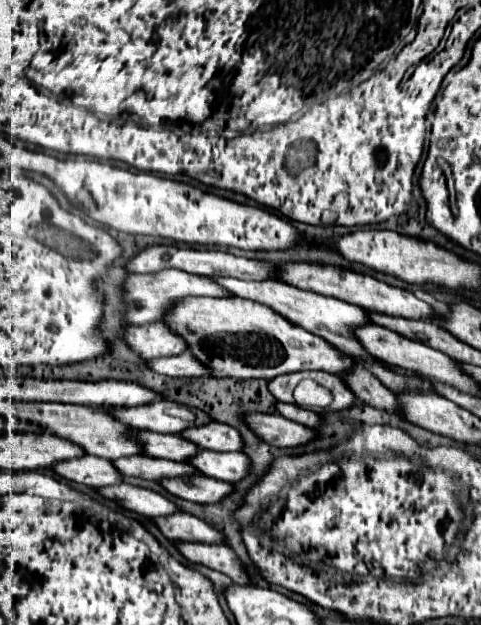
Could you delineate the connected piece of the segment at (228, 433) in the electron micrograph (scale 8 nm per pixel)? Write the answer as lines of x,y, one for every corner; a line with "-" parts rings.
211,422
207,426
199,426
197,430
187,430
187,434
181,436
195,442
201,448
215,452
241,452
245,448
245,440
241,432
221,422

